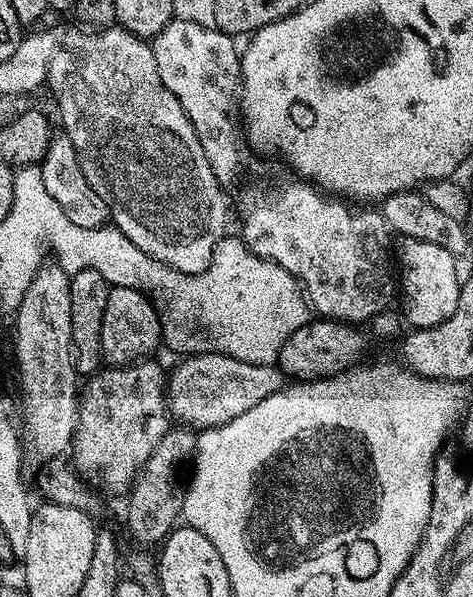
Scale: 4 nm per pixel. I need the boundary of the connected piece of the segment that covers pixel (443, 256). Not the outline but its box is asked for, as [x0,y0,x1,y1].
[396,238,456,328]

